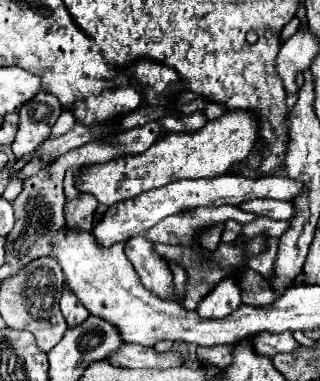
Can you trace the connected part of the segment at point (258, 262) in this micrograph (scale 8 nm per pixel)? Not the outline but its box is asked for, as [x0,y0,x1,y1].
[248,237,280,279]

